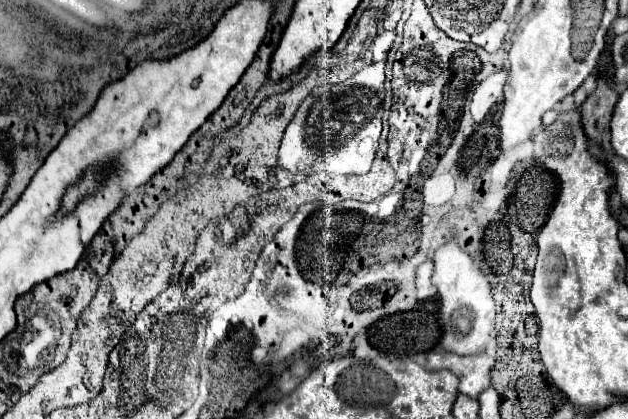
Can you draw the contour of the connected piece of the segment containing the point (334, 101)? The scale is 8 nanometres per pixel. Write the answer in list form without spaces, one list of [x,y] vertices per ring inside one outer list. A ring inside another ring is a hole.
[[[371,63],[329,93],[309,95],[287,125],[279,149],[279,167],[289,173],[325,171],[339,175],[363,175],[371,169],[381,135],[385,99],[385,63]]]

